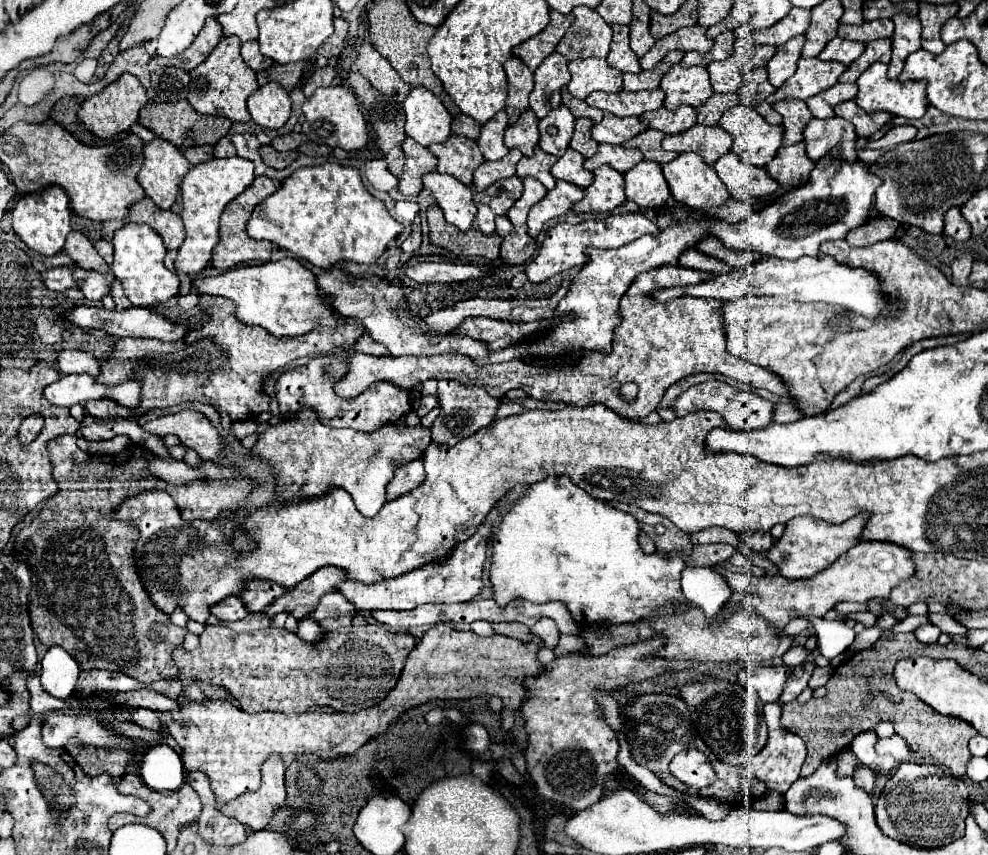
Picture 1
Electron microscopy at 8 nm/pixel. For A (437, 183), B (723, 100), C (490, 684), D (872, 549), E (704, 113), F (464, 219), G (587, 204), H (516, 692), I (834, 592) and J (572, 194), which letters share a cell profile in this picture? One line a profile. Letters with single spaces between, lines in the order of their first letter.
A F
B E
C H
D I
G
J

